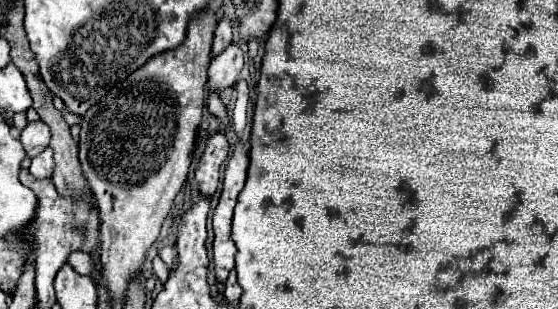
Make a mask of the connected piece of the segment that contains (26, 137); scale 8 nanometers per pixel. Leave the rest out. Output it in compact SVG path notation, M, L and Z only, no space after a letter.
M41 120L27 124L25 130L21 132L21 144L25 148L25 154L29 158L35 158L37 154L41 154L41 150L45 150L49 146L49 126L45 126Z

